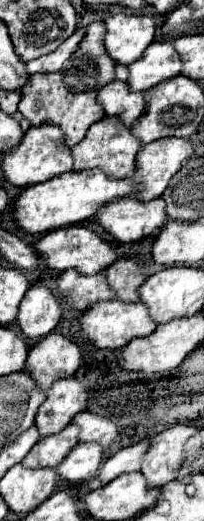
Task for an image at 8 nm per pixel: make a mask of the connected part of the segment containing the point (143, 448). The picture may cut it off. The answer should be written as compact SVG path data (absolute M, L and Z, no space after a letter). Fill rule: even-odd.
M141 440L137 442L135 446L127 446L127 448L121 448L119 452L115 452L105 464L103 468L99 470L99 474L95 476L95 480L91 480L87 486L89 488L99 488L111 480L115 480L117 476L125 474L125 472L139 472L141 470L141 464L143 464L143 458L147 454L151 446L151 440Z

